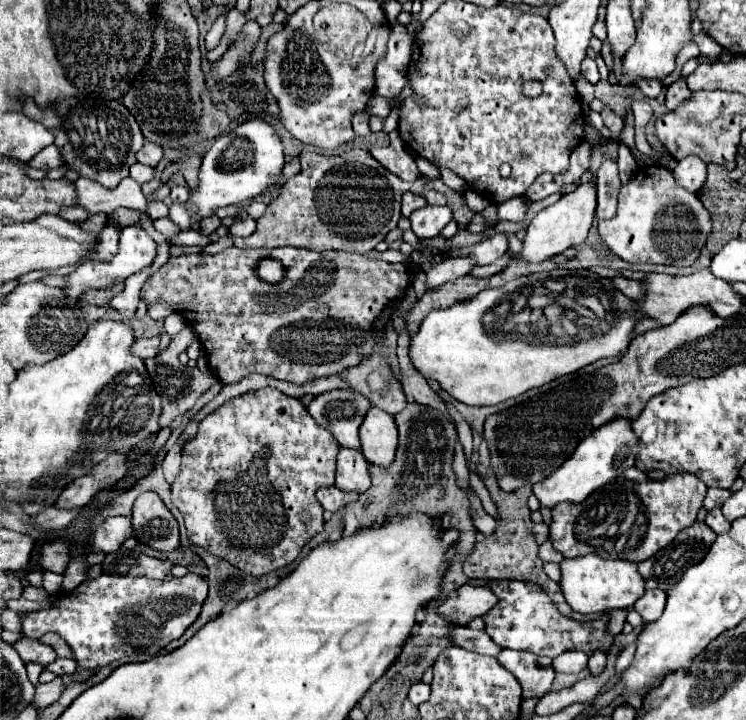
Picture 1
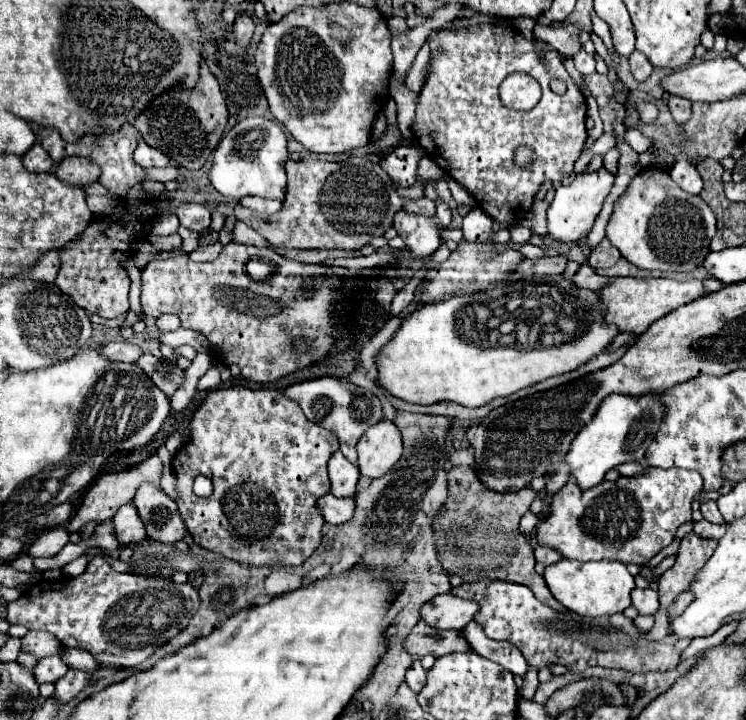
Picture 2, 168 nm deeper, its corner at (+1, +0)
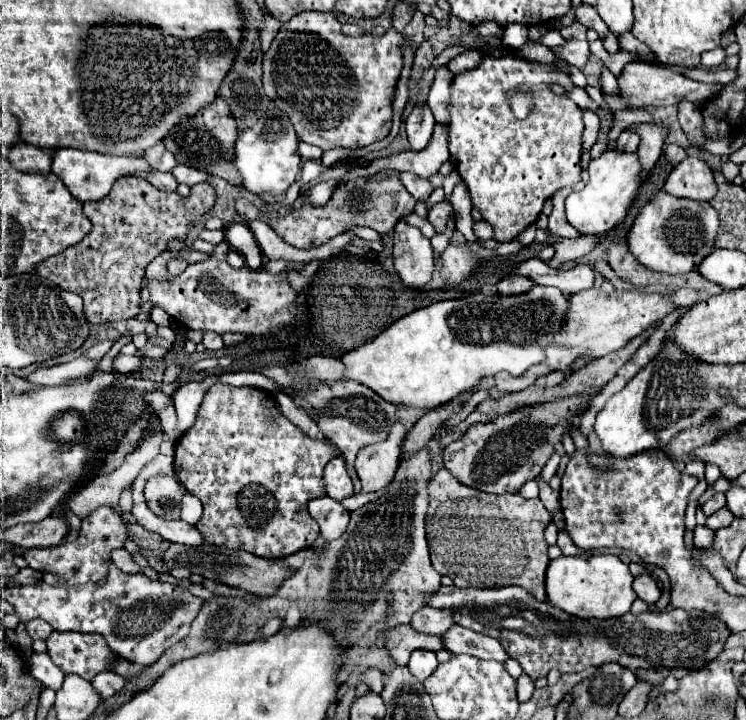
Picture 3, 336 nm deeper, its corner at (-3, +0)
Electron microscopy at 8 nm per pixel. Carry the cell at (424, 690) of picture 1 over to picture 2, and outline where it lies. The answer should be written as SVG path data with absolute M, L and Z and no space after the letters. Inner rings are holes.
M415 661L415 663L409 667L405 681L407 681L407 685L409 685L415 693L419 693L419 691L425 687L425 671L423 671L423 667L421 667L419 661Z

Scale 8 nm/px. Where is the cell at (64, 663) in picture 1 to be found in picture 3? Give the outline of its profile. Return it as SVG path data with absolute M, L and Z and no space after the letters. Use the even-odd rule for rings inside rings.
M33 653L29 659L29 671L35 679L39 679L45 687L57 691L63 685L65 673L51 661L47 653Z

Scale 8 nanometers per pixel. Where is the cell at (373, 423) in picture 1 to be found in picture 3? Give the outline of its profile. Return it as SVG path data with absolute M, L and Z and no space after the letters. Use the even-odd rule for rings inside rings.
M397 421L389 433L389 439L383 443L367 445L357 453L355 459L355 471L361 479L363 493L373 493L381 491L393 481L397 465L399 465L399 455L401 455L401 441L405 437L407 429L401 421Z

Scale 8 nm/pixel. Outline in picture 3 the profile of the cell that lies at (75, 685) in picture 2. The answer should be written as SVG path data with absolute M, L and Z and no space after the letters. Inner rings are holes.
M103 671L103 673L99 673L91 683L93 683L93 687L97 689L97 693L99 693L103 699L119 693L119 691L125 687L125 679L123 679L121 675L117 675L117 673L113 673L113 671Z

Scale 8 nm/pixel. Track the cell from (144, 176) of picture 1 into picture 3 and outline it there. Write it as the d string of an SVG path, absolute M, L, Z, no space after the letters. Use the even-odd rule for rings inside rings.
M177 165L173 169L173 175L179 183L185 183L185 185L197 185L197 183L203 183L207 181L207 173L205 171L199 171L199 169L193 169L193 167L187 167L187 165Z

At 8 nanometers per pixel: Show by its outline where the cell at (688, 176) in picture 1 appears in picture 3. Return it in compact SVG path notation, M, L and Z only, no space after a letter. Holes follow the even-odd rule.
M687 157L667 177L663 189L673 197L711 201L717 193L717 183L713 169L703 159Z

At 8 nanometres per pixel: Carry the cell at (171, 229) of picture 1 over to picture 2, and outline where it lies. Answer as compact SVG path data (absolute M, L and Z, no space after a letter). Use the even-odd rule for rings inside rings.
M179 227L177 233L183 237L183 249L185 249L185 253L191 253L199 245L199 233L189 231L185 227Z

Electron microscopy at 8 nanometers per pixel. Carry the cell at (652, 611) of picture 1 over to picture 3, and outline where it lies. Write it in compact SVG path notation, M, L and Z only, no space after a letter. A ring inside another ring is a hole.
M643 573L643 575L635 577L635 581L633 581L633 591L635 591L637 597L643 599L647 605L657 603L657 599L661 597L661 589L659 589L657 581L655 581L649 573Z

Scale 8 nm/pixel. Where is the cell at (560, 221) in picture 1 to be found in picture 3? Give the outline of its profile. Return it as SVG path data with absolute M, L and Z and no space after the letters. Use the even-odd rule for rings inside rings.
M607 149L601 157L591 159L589 163L589 183L567 197L567 221L581 233L581 235L603 235L623 223L627 211L631 209L633 201L637 199L641 179L641 163L637 153L621 153L615 149Z

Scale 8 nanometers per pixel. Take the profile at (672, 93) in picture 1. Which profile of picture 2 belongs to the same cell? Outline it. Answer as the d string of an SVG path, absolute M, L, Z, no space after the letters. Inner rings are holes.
M669 97L669 111L677 123L683 123L691 117L691 101L681 97Z

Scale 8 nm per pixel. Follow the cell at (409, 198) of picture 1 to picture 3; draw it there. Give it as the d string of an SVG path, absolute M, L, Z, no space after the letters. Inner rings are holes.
M441 201L441 203L437 203L431 211L429 211L429 223L435 227L435 231L437 233L443 233L445 229L447 229L447 223L449 223L449 219L455 215L455 209L453 209L453 205L449 203L449 201Z

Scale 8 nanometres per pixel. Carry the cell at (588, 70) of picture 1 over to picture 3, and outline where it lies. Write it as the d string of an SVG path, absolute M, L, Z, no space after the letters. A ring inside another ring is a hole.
M571 39L571 41L567 41L559 47L551 47L551 51L555 53L557 59L563 59L569 65L575 65L575 67L581 69L587 63L587 57L589 57L589 43Z

